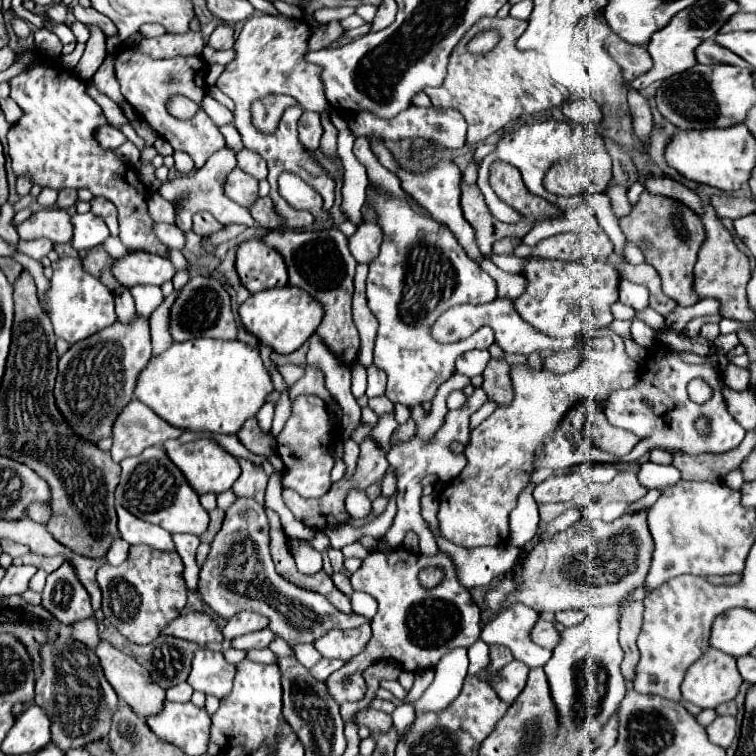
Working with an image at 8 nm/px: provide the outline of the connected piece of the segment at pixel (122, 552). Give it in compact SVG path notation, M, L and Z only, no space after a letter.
M116 536L116 540L112 542L112 546L110 546L108 554L106 554L106 560L110 564L120 564L126 558L126 552L128 552L128 544L120 536Z

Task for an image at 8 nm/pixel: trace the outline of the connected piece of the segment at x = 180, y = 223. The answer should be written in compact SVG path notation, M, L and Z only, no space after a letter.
M224 146L220 148L220 152L214 152L208 162L204 164L204 168L198 168L192 176L184 176L184 178L176 178L176 180L168 180L158 192L162 198L166 200L176 200L178 196L184 198L184 206L182 206L182 212L176 216L176 226L182 230L182 232L190 232L192 230L192 216L194 212L198 210L208 210L220 224L228 226L228 224L244 224L244 226L258 226L252 216L248 214L246 208L240 208L240 204L228 200L224 196L224 180L228 176L228 172L236 166L236 156L234 156L234 150Z

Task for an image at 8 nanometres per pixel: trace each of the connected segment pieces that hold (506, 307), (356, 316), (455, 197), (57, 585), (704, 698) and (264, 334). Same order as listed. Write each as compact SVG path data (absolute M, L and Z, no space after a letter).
M492 300L488 304L480 304L480 306L472 306L472 304L462 304L462 306L454 306L448 312L444 312L436 324L432 326L432 336L438 338L438 342L456 342L462 340L466 336L470 336L472 332L476 332L480 326L490 326L496 334L496 344L510 354L532 354L532 352L544 352L544 350L570 350L574 346L574 338L568 340L556 340L550 338L534 328L530 328L514 310L512 300Z
M358 264L354 277L354 292L352 298L352 316L355 326L359 332L362 346L360 346L360 364L370 366L372 364L372 350L374 350L374 340L376 340L376 330L378 330L378 320L370 312L366 304L366 274L368 274L368 264Z
M380 146L378 154L374 154L374 156L380 160L382 166L386 166L388 170L392 170L392 172L402 180L402 188L404 188L420 206L424 206L424 208L430 212L432 218L436 218L438 222L446 224L446 226L452 230L452 234L458 238L458 242L462 244L462 248L466 250L466 254L468 254L470 258L474 258L474 260L476 260L476 258L482 258L482 254L480 254L480 250L478 250L478 246L476 246L476 242L474 242L474 230L472 230L472 226L466 222L466 218L462 216L462 208L460 208L460 178L462 178L462 172L458 170L458 166L456 166L452 160L440 162L434 170L426 172L424 176L414 176L414 174L410 174L410 172L404 172L404 170L400 170L400 168L396 168L394 160L390 158L390 152L388 152L384 146Z
M68 560L58 570L48 574L46 588L42 592L42 606L54 614L64 626L84 620L94 614L86 588L76 580L76 570Z
M710 648L688 668L682 682L682 700L700 708L716 708L722 702L734 700L740 684L742 676L736 668L736 658Z
M290 284L284 288L256 292L240 306L240 318L246 330L260 338L260 342L272 346L278 354L290 354L298 350L318 330L322 316L322 304L304 290Z

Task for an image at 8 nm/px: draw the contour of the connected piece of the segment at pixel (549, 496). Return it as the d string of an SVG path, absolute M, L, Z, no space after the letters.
M572 474L550 476L548 480L540 482L534 488L534 500L538 504L544 504L544 502L566 502L566 500L570 500L574 496L572 492L576 492L572 486L574 486Z

